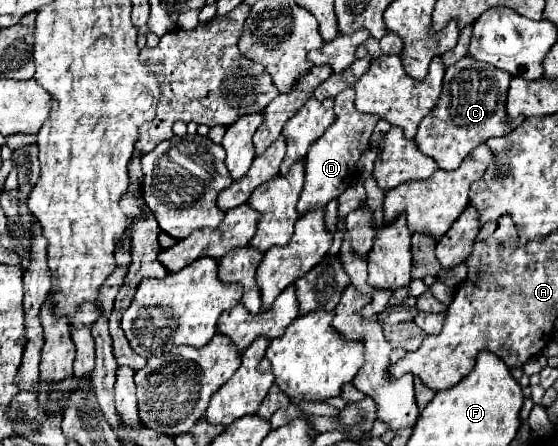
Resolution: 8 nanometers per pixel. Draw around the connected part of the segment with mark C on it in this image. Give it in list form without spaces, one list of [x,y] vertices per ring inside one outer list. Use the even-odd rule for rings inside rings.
[[[465,55],[457,63],[449,65],[445,69],[443,91],[439,95],[437,105],[419,123],[419,129],[415,135],[415,143],[419,151],[433,157],[439,169],[453,171],[477,145],[485,143],[491,137],[503,137],[509,131],[517,129],[525,121],[525,117],[521,115],[521,117],[509,119],[505,111],[511,79],[513,77],[507,71],[501,71],[489,63],[471,59],[471,55]]]

